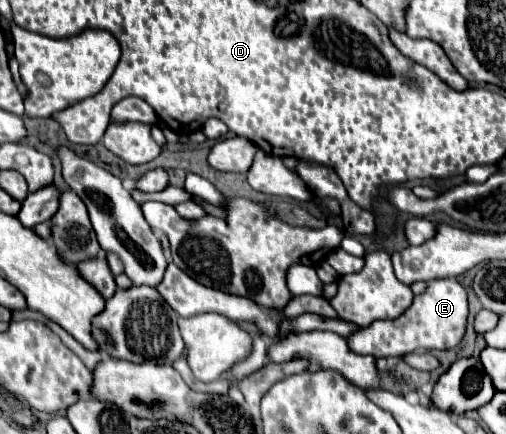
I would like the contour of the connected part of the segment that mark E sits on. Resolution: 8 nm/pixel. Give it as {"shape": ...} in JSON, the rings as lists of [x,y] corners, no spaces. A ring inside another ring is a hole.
{"shape":[[[452,278],[434,279],[428,281],[428,294],[414,296],[412,306],[396,320],[376,320],[368,328],[360,328],[356,334],[348,338],[348,346],[356,354],[372,354],[376,358],[390,358],[390,356],[404,356],[406,364],[410,364],[416,370],[432,372],[440,366],[440,360],[432,356],[430,352],[420,354],[418,350],[445,350],[454,348],[462,339],[466,330],[466,318],[468,318],[468,298],[466,290]],[[438,330],[442,330],[444,336],[438,336]]]}

